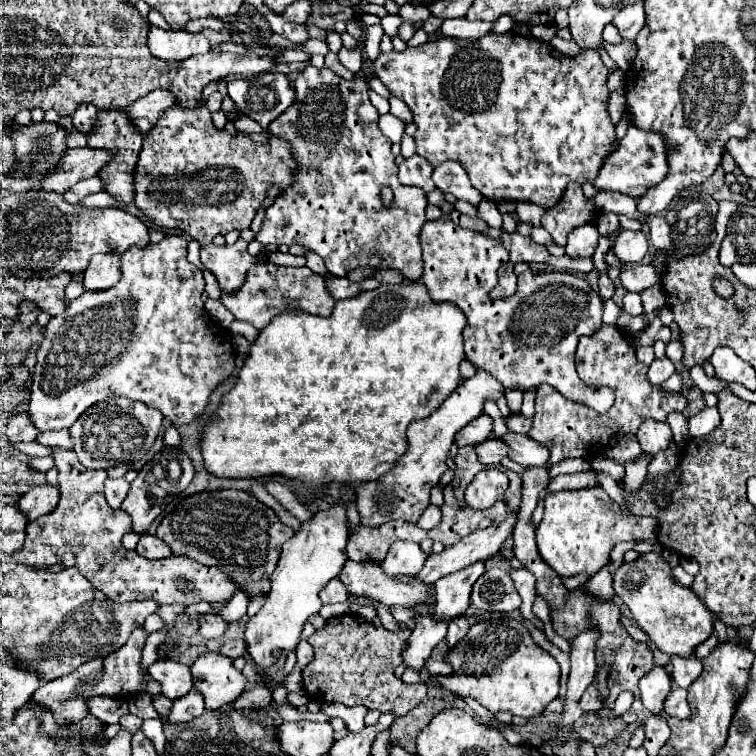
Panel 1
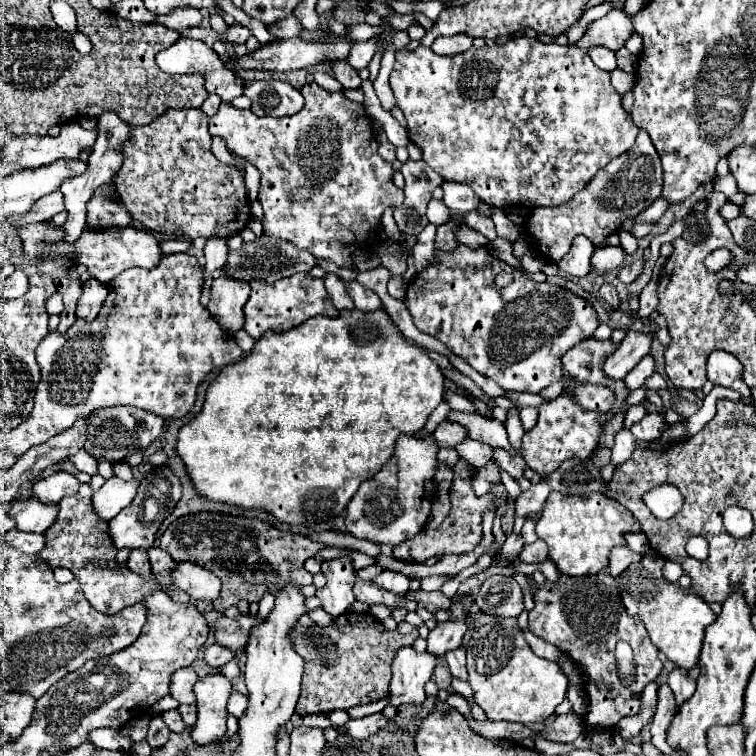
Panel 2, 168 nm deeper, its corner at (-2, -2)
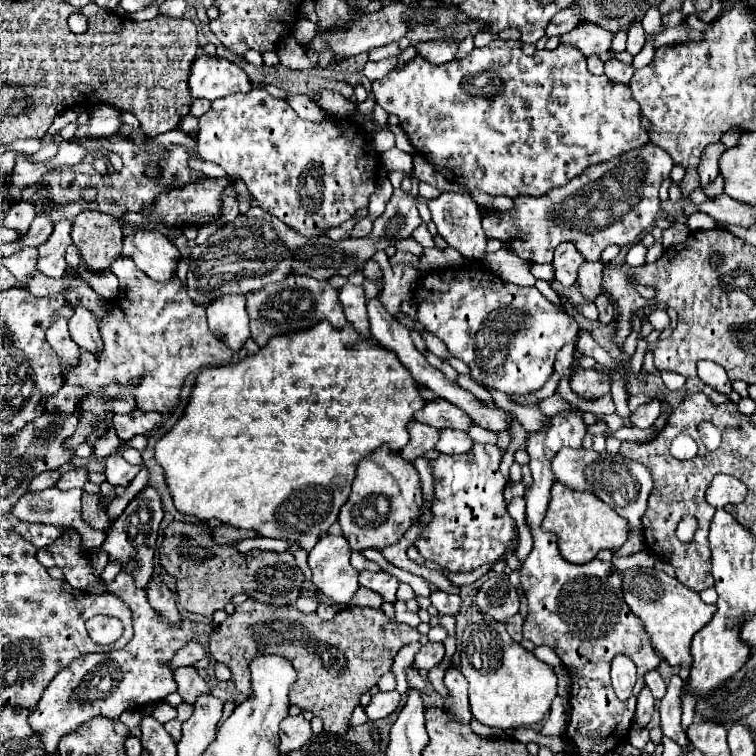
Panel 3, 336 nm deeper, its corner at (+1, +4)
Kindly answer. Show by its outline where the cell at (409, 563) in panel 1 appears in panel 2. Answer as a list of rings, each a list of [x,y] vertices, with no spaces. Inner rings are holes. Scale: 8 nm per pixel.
[[[385,569],[381,575],[377,575],[373,579],[379,587],[383,589],[389,589],[389,591],[395,591],[395,593],[403,593],[409,589],[409,577],[405,573],[399,573],[399,571],[391,571],[391,569]]]

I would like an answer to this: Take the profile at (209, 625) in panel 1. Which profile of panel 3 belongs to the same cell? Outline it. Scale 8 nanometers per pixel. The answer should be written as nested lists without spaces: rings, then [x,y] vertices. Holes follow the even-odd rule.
[[[246,599],[236,607],[234,615],[220,623],[210,635],[210,655],[230,667],[236,689],[250,697],[250,661],[258,655],[280,655],[286,657],[296,669],[296,683],[290,689],[290,703],[312,711],[324,721],[326,733],[346,733],[350,729],[350,715],[360,703],[360,697],[370,691],[384,673],[390,671],[394,657],[402,645],[418,641],[420,633],[414,627],[402,625],[384,615],[384,611],[372,607],[352,607],[340,611],[332,621],[322,621],[316,613],[302,613],[296,607],[268,607],[254,599]]]

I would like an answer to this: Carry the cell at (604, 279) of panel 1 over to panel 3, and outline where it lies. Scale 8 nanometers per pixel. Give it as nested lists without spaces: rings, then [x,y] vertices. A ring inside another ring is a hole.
[[[600,295],[596,301],[596,307],[598,307],[598,321],[602,325],[612,325],[614,323],[614,307],[612,307],[612,301],[608,295]]]

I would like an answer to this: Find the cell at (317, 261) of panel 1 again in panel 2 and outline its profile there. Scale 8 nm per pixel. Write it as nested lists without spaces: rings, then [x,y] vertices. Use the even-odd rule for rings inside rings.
[[[327,273],[323,277],[323,283],[325,283],[325,289],[329,291],[329,297],[337,309],[353,309],[353,301],[345,291],[345,281],[341,281],[339,275]]]

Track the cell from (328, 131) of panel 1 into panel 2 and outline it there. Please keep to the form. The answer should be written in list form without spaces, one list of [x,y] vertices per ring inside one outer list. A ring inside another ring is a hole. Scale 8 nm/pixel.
[[[307,83],[301,89],[305,107],[291,117],[257,117],[249,109],[237,109],[231,103],[221,103],[219,111],[209,119],[209,133],[227,141],[227,149],[247,157],[261,171],[259,201],[263,205],[263,235],[277,237],[305,249],[319,259],[329,259],[337,267],[355,271],[353,255],[357,251],[373,251],[379,245],[375,239],[381,227],[381,217],[387,207],[403,203],[403,189],[391,181],[393,165],[377,153],[377,137],[361,103],[351,101],[343,91],[331,93],[317,83]]]

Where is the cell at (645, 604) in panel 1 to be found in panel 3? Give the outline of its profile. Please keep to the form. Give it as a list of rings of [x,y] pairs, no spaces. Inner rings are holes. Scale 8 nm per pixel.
[[[628,569],[622,573],[622,591],[630,611],[644,621],[644,627],[650,635],[650,641],[656,653],[666,659],[672,667],[692,665],[690,641],[692,637],[712,619],[714,605],[706,605],[700,595],[684,587],[676,577],[666,575],[658,569]]]

